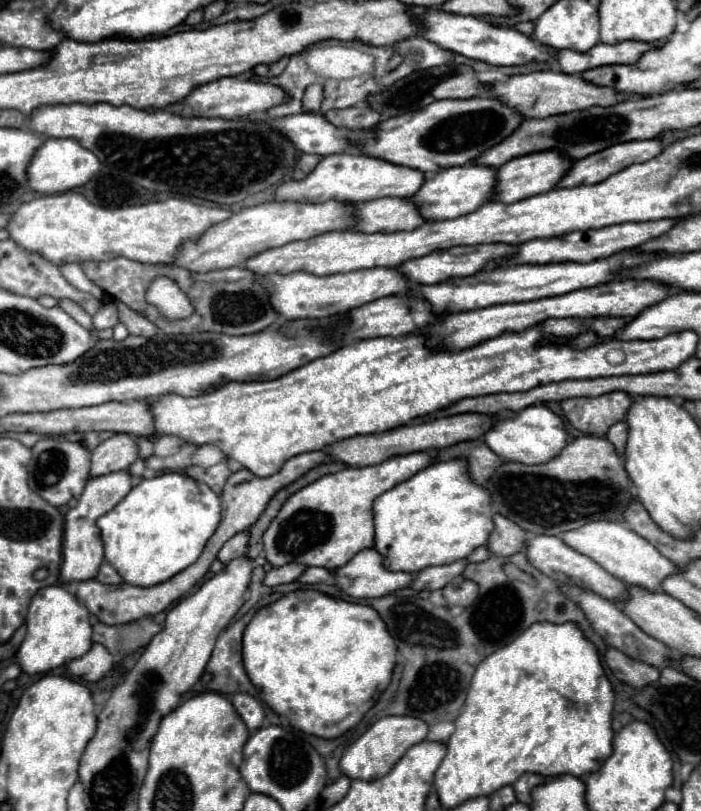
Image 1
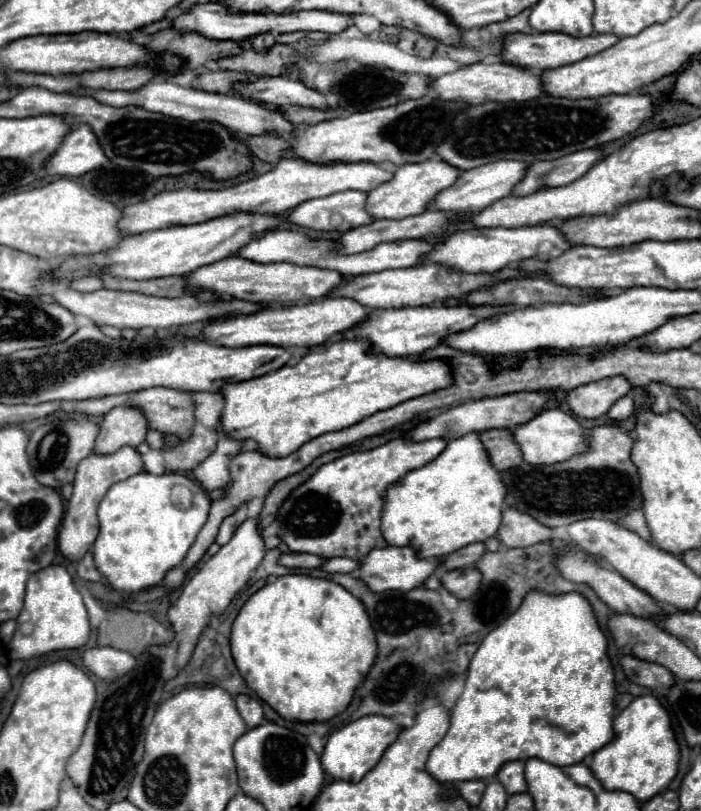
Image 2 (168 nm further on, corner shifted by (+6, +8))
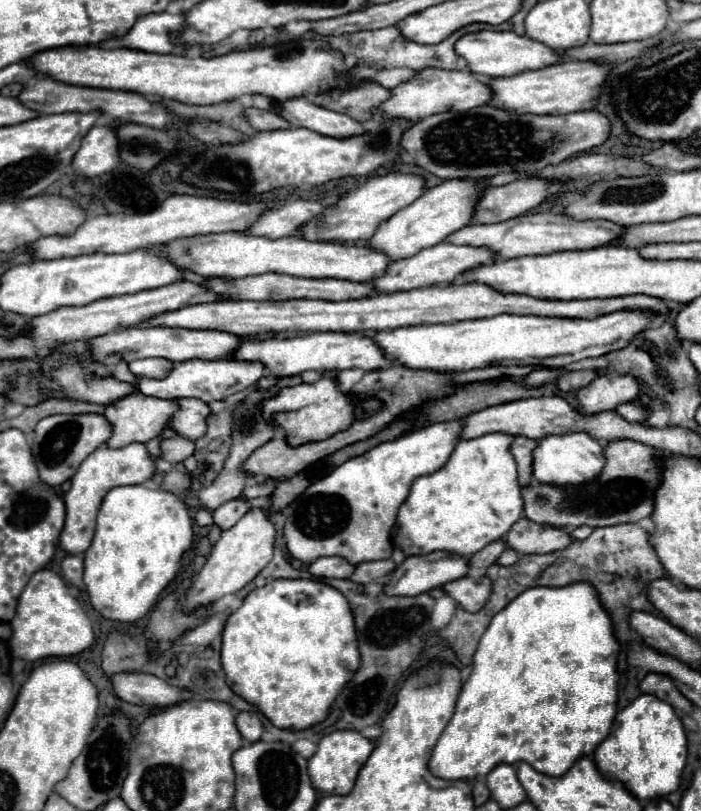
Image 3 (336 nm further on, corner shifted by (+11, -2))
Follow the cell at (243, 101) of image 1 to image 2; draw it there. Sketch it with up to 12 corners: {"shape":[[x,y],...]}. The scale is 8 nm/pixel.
{"shape":[[284,75],[236,85],[244,99],[334,109],[324,93]]}

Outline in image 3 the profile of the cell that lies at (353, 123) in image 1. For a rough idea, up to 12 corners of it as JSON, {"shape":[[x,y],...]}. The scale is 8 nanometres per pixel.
{"shape":[[247,109],[245,117],[257,131],[287,129],[275,111]]}

